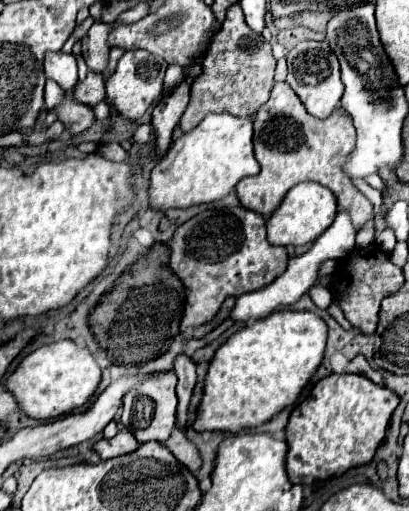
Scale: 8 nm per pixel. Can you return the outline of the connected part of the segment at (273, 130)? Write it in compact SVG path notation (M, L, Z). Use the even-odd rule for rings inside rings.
M274 83L270 99L254 115L254 153L260 163L260 173L256 177L242 179L236 185L240 203L250 211L270 217L296 183L314 181L328 187L336 195L338 207L350 211L356 229L360 229L374 217L374 213L372 203L342 173L342 163L352 151L354 139L356 133L352 117L346 115L342 107L336 107L328 119L316 119L306 113L288 83Z

